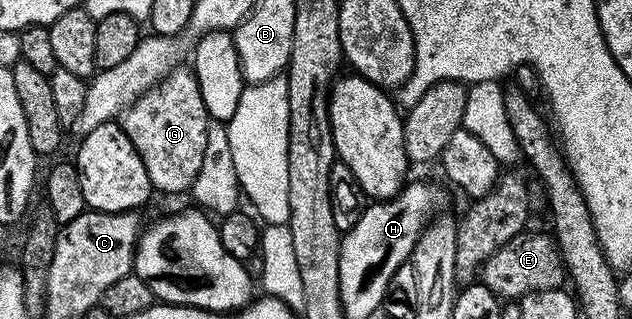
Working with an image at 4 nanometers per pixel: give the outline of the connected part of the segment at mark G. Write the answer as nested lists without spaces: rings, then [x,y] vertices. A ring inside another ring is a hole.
[[[197,85],[190,86],[171,87],[168,91],[163,91],[162,86],[152,87],[125,108],[121,116],[123,131],[129,141],[133,141],[133,149],[137,149],[141,161],[145,161],[152,188],[167,195],[190,192],[205,158],[209,116],[205,101],[201,101],[201,89]]]

